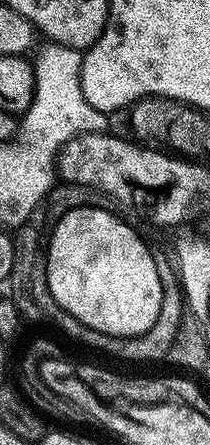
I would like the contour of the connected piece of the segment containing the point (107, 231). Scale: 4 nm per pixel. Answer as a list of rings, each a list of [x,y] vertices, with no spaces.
[[[74,206],[72,211],[66,211],[60,216],[61,220],[53,227],[53,236],[48,236],[47,247],[49,243],[49,260],[46,261],[45,267],[43,263],[43,274],[45,281],[49,285],[49,292],[53,295],[53,300],[59,304],[64,311],[71,313],[71,317],[75,317],[83,325],[87,325],[91,329],[95,329],[104,335],[116,335],[122,339],[131,339],[134,335],[142,335],[151,329],[151,325],[155,325],[155,321],[159,317],[159,309],[163,301],[163,285],[161,284],[161,274],[155,265],[155,257],[153,256],[154,248],[148,247],[143,240],[137,236],[137,231],[129,223],[124,223],[117,215],[112,215],[109,211],[104,211],[101,207],[81,207]]]

